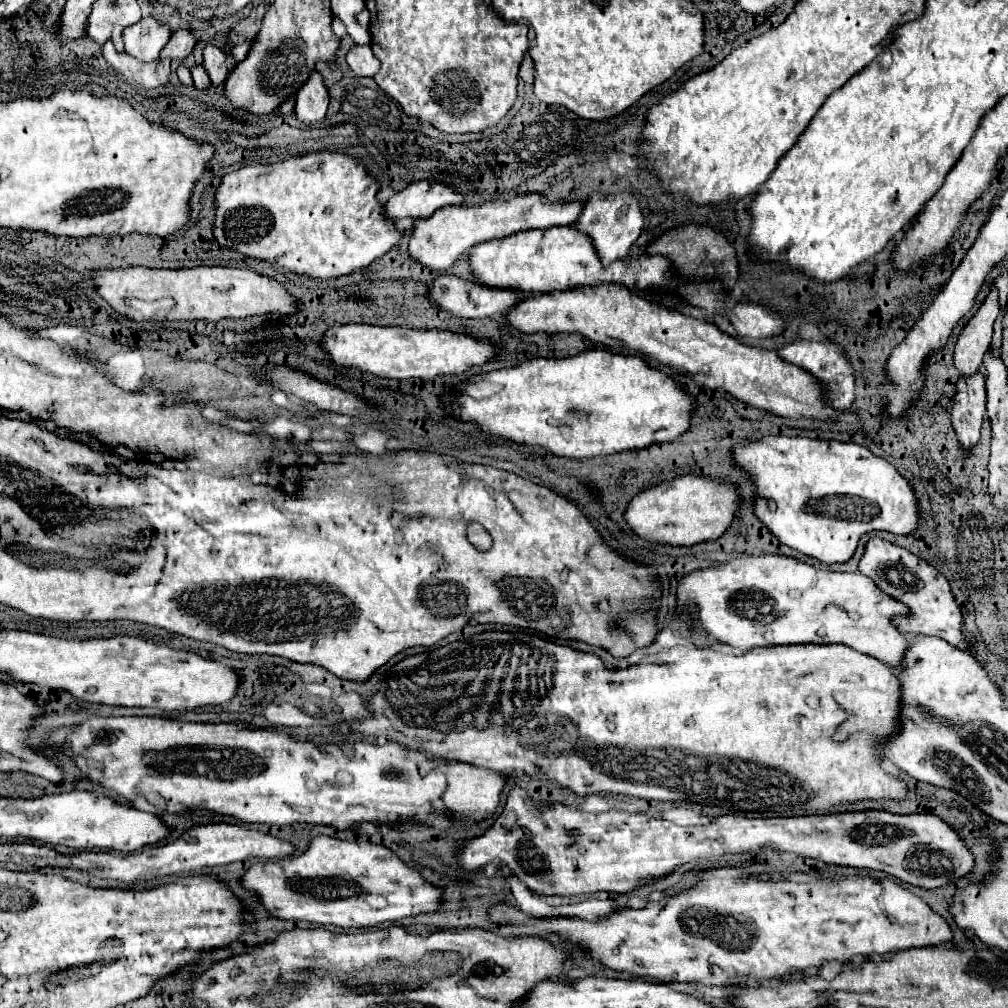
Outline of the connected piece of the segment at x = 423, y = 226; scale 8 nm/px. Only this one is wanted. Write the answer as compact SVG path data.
M520 194L508 202L496 200L496 202L478 206L478 208L446 206L446 208L434 212L434 216L430 216L430 218L414 220L412 238L408 244L408 256L428 270L446 270L476 244L482 244L486 240L506 238L520 230L572 224L572 222L576 222L580 210L582 210L582 204L548 202L546 198L542 198L538 194Z

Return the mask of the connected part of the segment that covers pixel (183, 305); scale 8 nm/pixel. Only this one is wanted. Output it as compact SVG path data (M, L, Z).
M196 266L196 268L114 268L94 270L94 290L104 298L118 314L132 322L146 320L222 320L222 318L246 318L268 312L292 314L296 300L276 282L252 270L236 270L222 266Z

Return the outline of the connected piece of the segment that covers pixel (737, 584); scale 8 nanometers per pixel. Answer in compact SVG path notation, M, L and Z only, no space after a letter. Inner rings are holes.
M784 554L738 556L704 570L694 570L678 580L676 618L688 608L688 602L694 602L696 616L708 636L740 650L778 644L844 644L862 654L874 656L884 664L900 666L904 650L908 648L906 638L892 626L894 616L908 612L906 606L880 592L870 578L860 572L816 570L806 562Z

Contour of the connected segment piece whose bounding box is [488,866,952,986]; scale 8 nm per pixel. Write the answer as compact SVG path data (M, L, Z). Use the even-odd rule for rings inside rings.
M726 866L726 868L710 868L710 870L698 870L696 872L700 876L700 880L682 890L680 894L676 894L674 898L662 898L662 900L648 900L644 908L618 908L614 910L612 914L604 916L604 918L598 918L598 920L582 920L582 918L576 918L576 916L558 916L558 918L530 918L528 914L524 914L522 910L510 906L508 902L498 902L498 904L492 904L488 908L488 918L498 924L498 926L508 926L508 928L540 928L540 930L546 930L546 932L554 932L556 936L572 942L572 944L578 944L582 950L584 950L584 956L594 960L594 962L600 962L604 964L606 968L610 970L616 970L616 972L630 972L638 978L646 978L646 980L654 980L654 982L702 982L702 984L708 984L708 986L726 986L726 984L738 984L738 976L752 976L752 978L758 978L758 980L770 980L770 982L776 982L784 976L790 974L792 968L798 968L802 974L808 974L808 972L816 972L824 960L838 960L838 962L850 962L854 954L862 954L862 956L870 956L870 954L892 954L892 952L900 952L900 950L908 950L908 948L922 948L922 946L936 946L936 944L944 944L952 938L952 932L950 932L950 926L944 922L942 916L938 916L936 912L930 910L930 906L918 898L916 894L908 892L906 888L902 888L900 884L896 884L894 880L888 880L888 878L882 878L882 882L870 878L870 876L858 876L858 878L842 878L842 880L810 880L810 882L794 882L790 878L770 878L770 880L762 880L754 874L744 874L742 868L734 868L734 866Z

